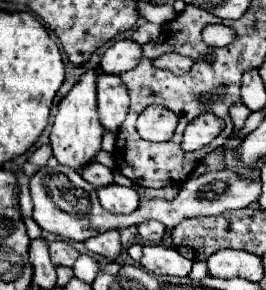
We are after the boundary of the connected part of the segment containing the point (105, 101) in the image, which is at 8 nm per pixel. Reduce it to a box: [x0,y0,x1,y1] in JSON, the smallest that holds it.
[98,75,130,131]

